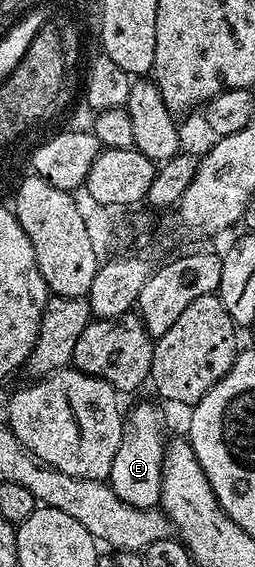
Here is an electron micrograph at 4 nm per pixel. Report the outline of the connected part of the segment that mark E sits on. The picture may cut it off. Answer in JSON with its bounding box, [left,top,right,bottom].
[106,403,166,509]

